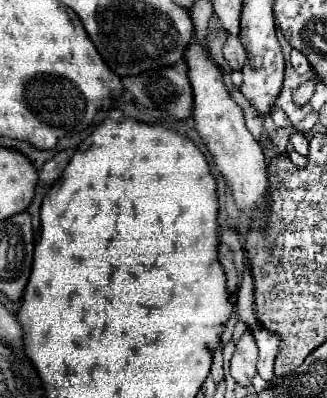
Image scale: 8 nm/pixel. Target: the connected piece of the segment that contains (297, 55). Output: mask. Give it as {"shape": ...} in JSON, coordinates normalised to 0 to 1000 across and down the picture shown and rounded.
{"shape":[[[893,123],[893,138],[887,138],[887,158],[893,158],[893,168],[899,168],[911,183],[936,183],[936,178],[948,178],[942,148],[936,148],[936,143],[930,143],[930,133],[917,133],[911,123]]]}

